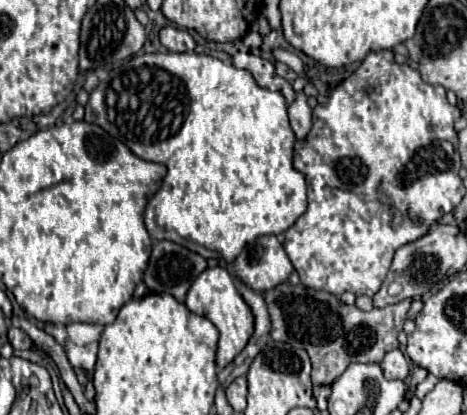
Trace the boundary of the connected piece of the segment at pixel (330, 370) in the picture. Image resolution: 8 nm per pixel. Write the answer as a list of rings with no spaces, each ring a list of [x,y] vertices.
[[[288,282],[264,292],[264,296],[272,318],[270,336],[278,342],[302,346],[308,352],[314,384],[332,384],[350,362],[382,362],[386,352],[398,348],[398,332],[402,330],[412,302],[408,298],[386,308],[372,308],[370,312],[364,312],[340,302],[340,298],[326,294],[324,290],[312,290],[302,284],[290,286]]]

